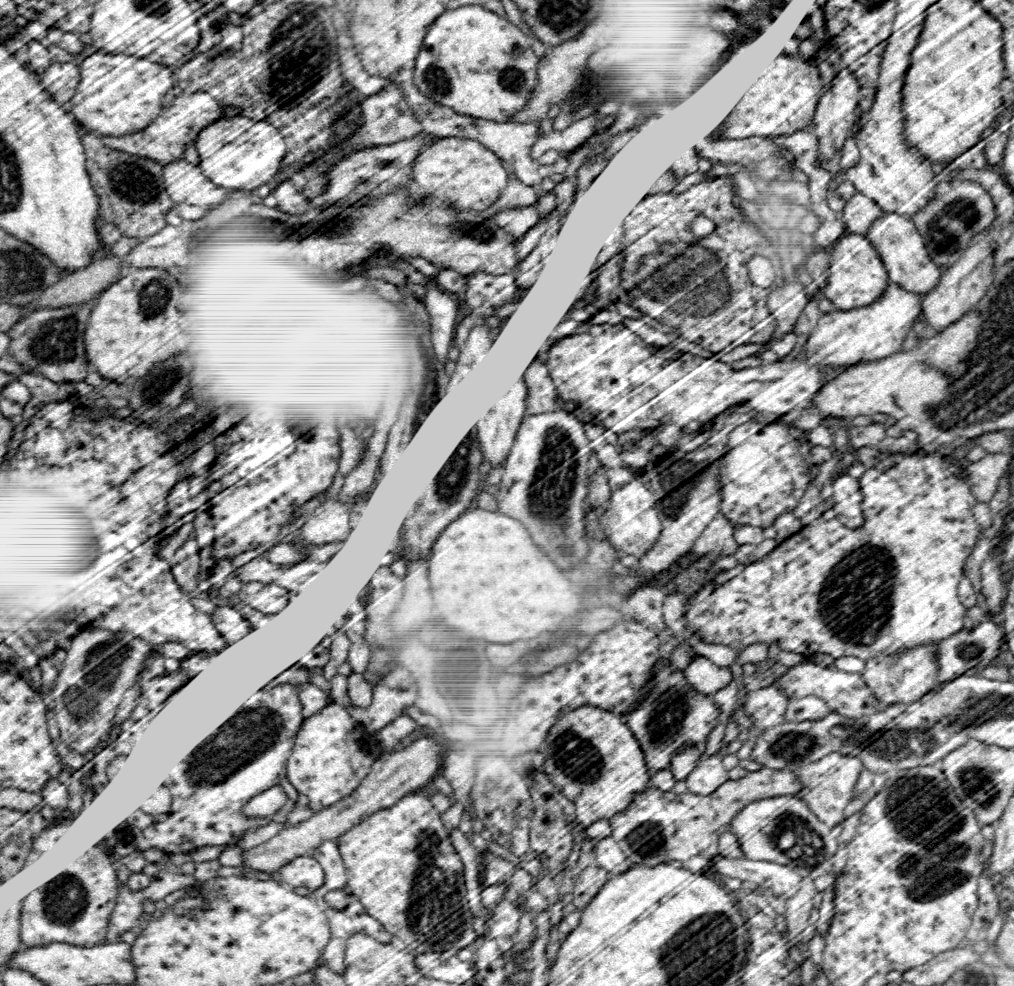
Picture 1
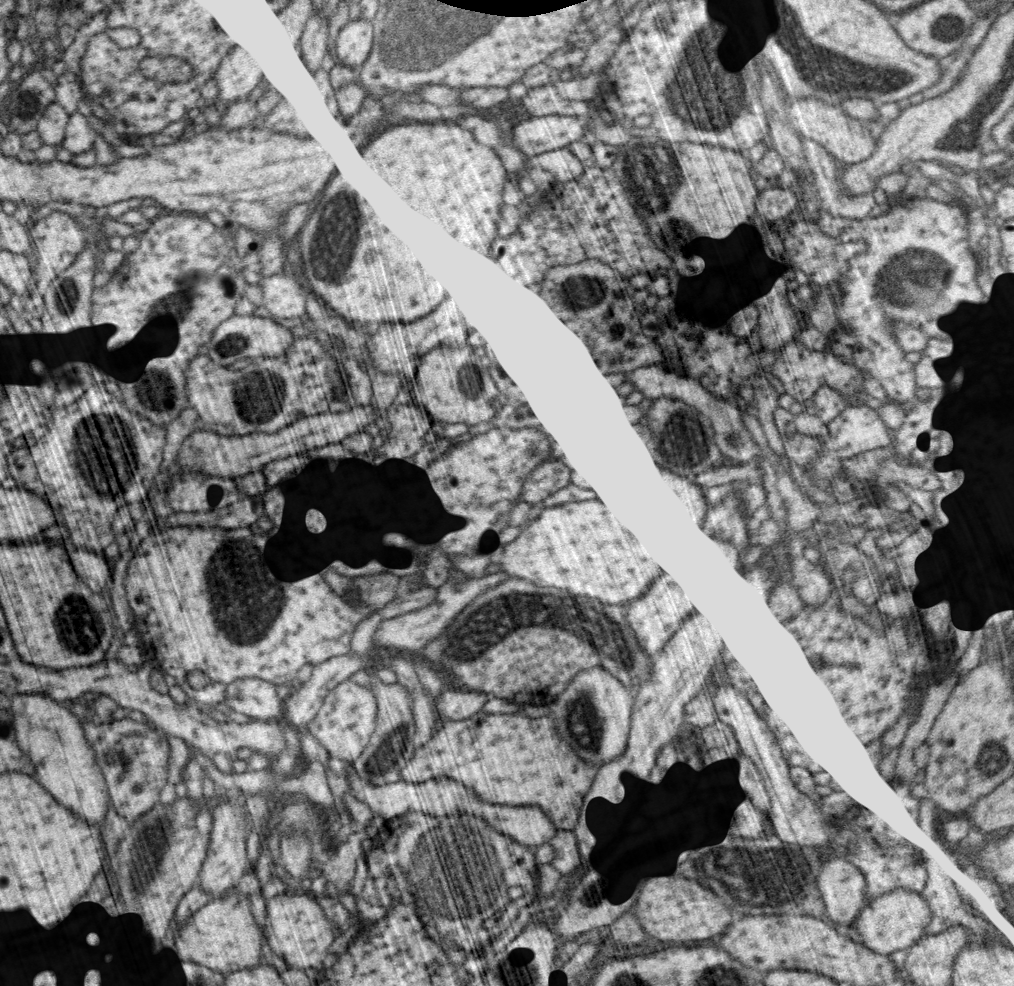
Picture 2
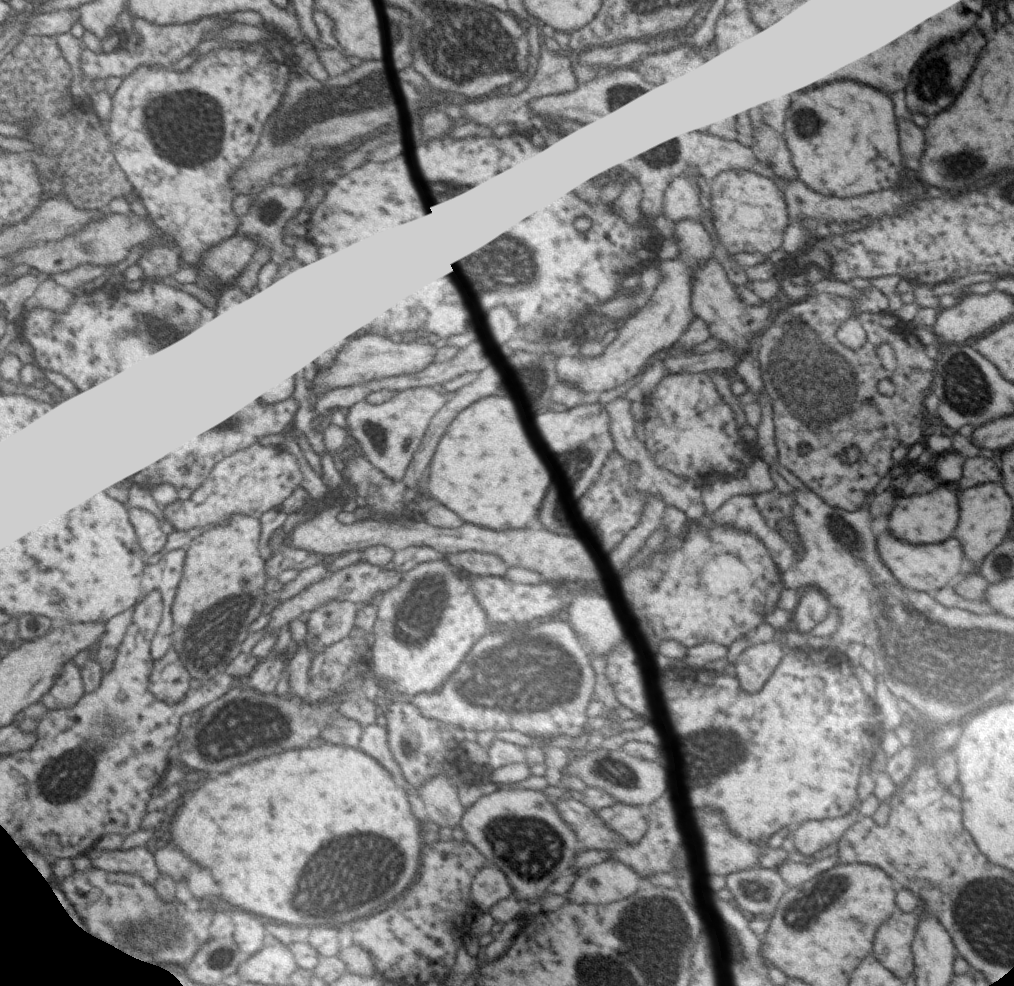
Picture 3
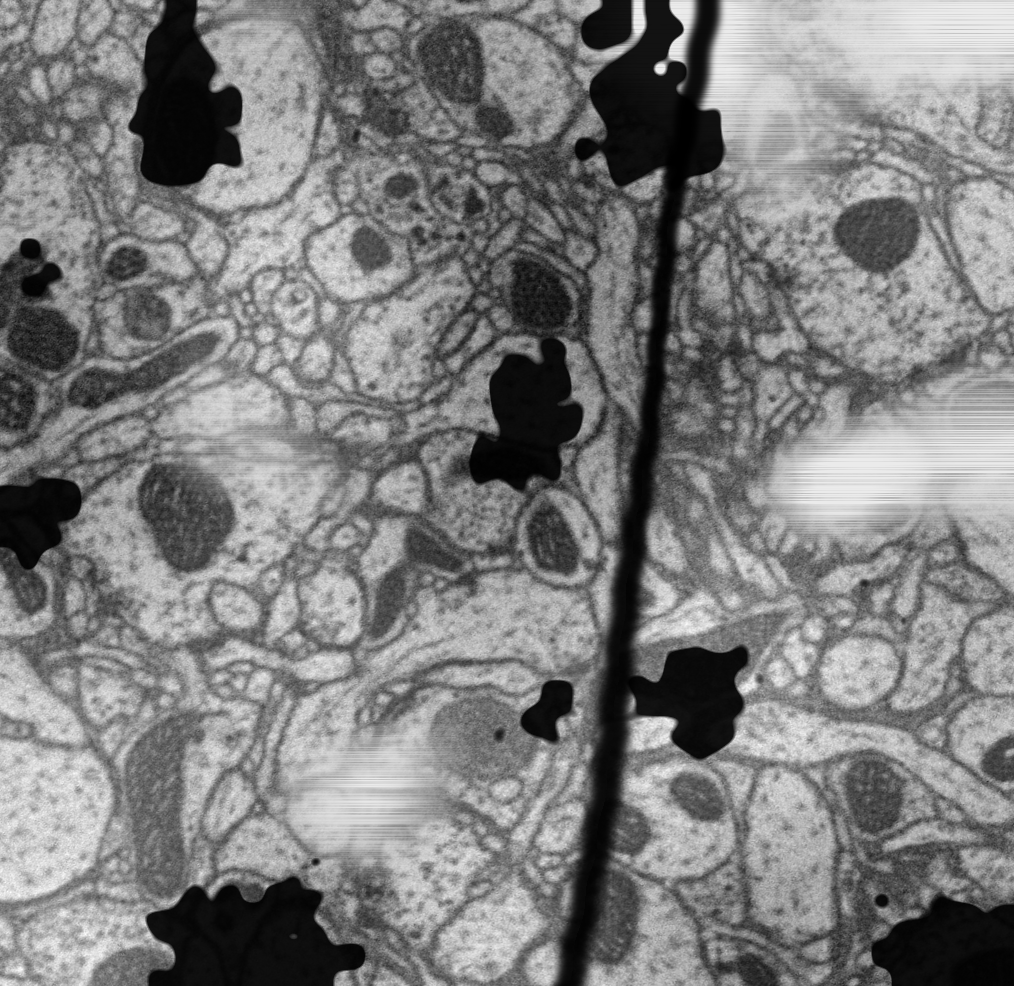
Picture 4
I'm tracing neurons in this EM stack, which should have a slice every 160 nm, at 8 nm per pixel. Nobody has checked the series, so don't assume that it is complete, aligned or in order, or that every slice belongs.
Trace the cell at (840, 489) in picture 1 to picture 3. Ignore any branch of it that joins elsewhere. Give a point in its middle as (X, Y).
(754, 664)

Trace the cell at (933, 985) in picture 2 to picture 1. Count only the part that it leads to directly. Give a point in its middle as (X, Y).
(164, 139)

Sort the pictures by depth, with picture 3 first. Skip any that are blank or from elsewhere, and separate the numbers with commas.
3, 1, 4, 2

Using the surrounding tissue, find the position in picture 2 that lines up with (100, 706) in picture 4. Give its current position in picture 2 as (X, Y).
(117, 760)

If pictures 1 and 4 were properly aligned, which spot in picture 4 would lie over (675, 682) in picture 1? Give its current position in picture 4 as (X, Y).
(325, 363)

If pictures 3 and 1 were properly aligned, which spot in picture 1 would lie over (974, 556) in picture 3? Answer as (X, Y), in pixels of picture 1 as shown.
(917, 283)

